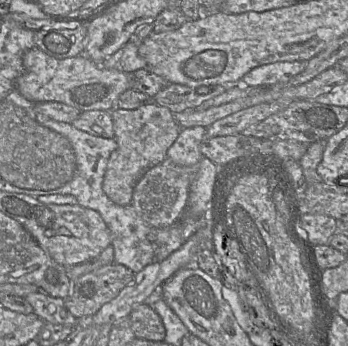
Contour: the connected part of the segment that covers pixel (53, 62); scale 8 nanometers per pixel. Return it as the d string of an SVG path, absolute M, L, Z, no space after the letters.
M33 47L23 55L23 72L16 80L19 93L34 104L58 101L79 109L111 111L121 93L131 88L131 75L108 69L85 54L58 59Z

